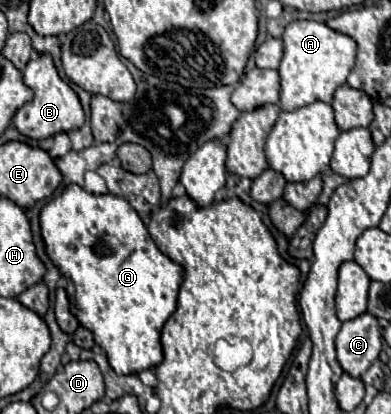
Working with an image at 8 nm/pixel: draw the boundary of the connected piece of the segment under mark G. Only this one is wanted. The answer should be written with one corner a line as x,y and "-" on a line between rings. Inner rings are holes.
67,185
61,195
51,199
41,211
41,235
47,245
47,255
59,267
67,281
67,297
73,315
83,327
95,335
95,343
107,353
109,365
117,375
131,375
145,369
155,369
163,361
161,351
161,327
173,315
177,305
177,293
183,281
183,267
163,255
147,233
143,221
135,209
117,195
91,195
79,185
-
97,241
113,245
109,257
97,257
93,249

